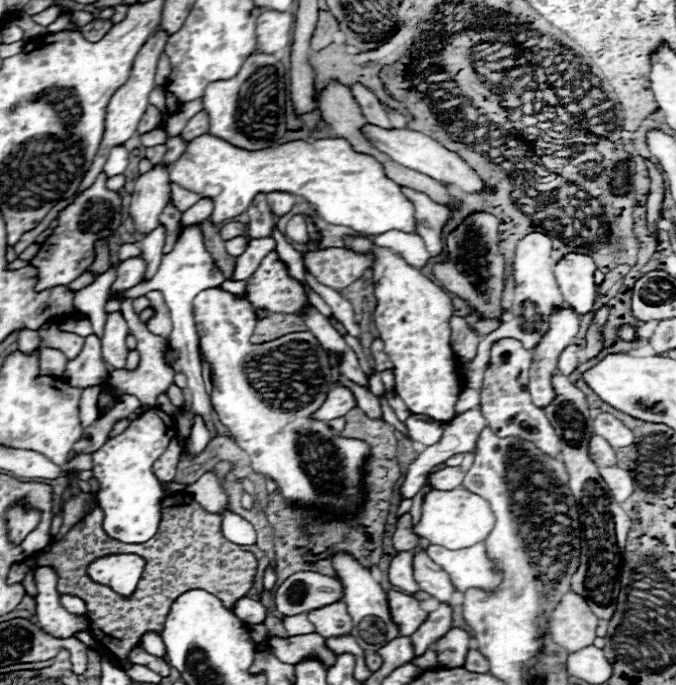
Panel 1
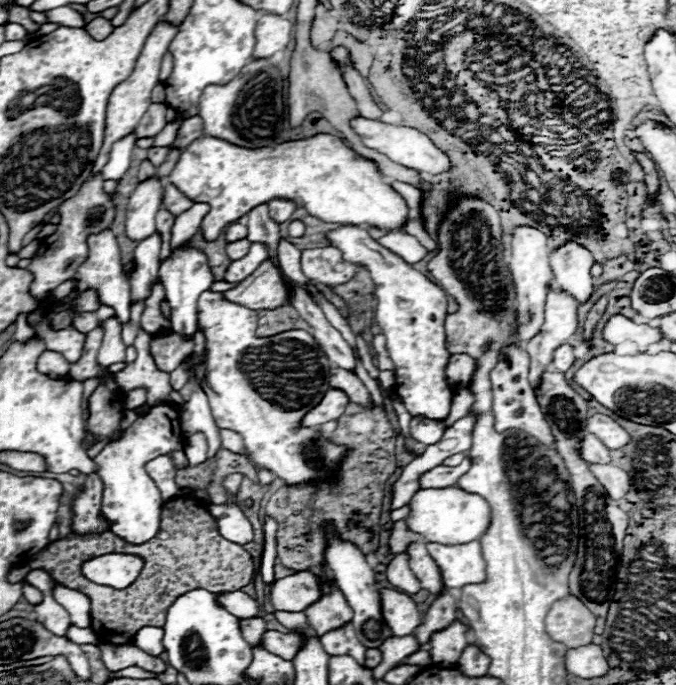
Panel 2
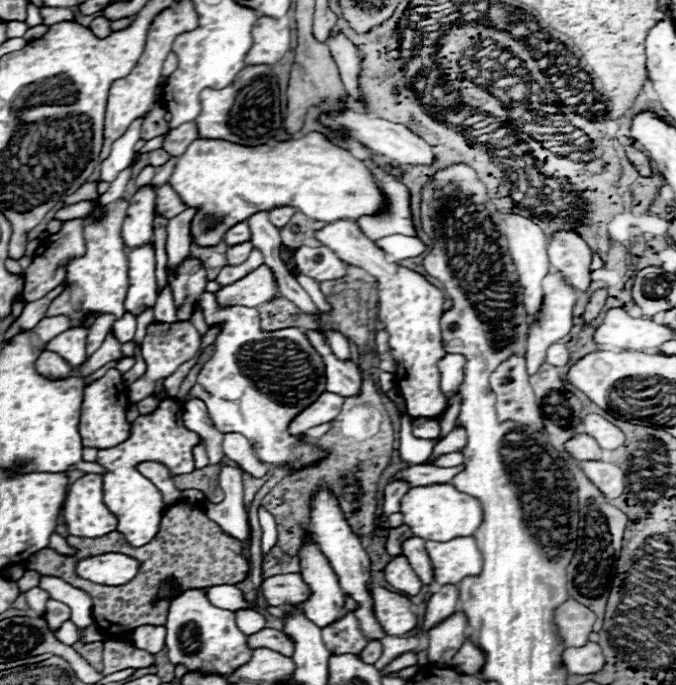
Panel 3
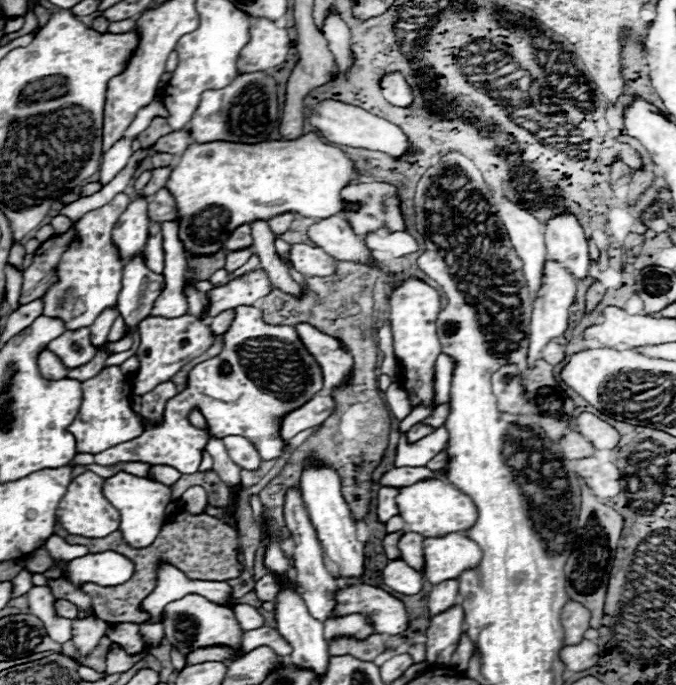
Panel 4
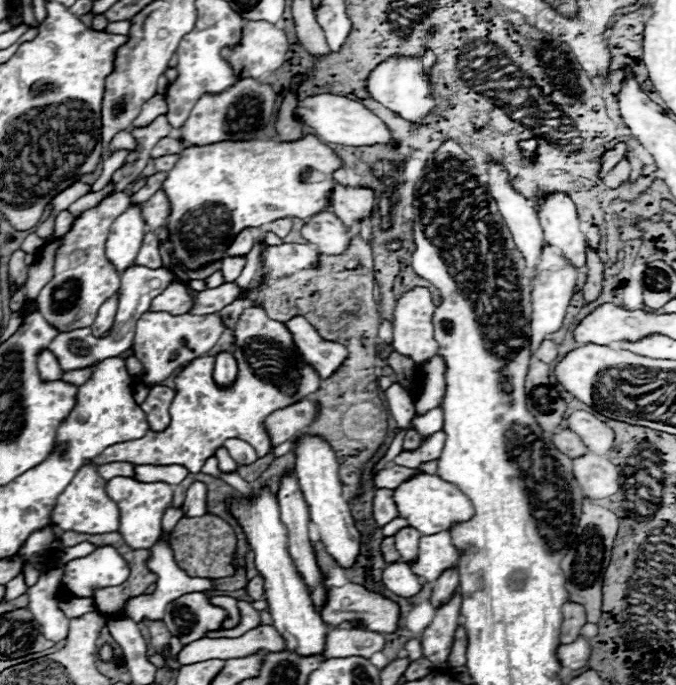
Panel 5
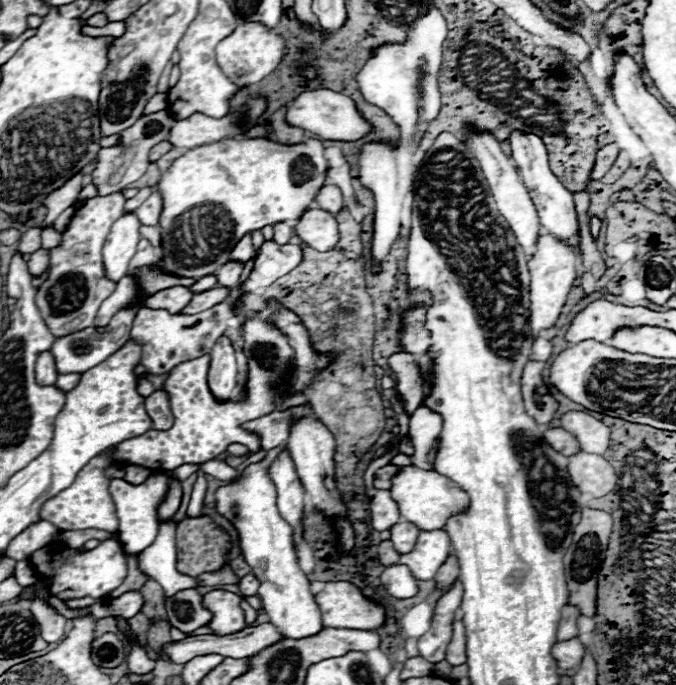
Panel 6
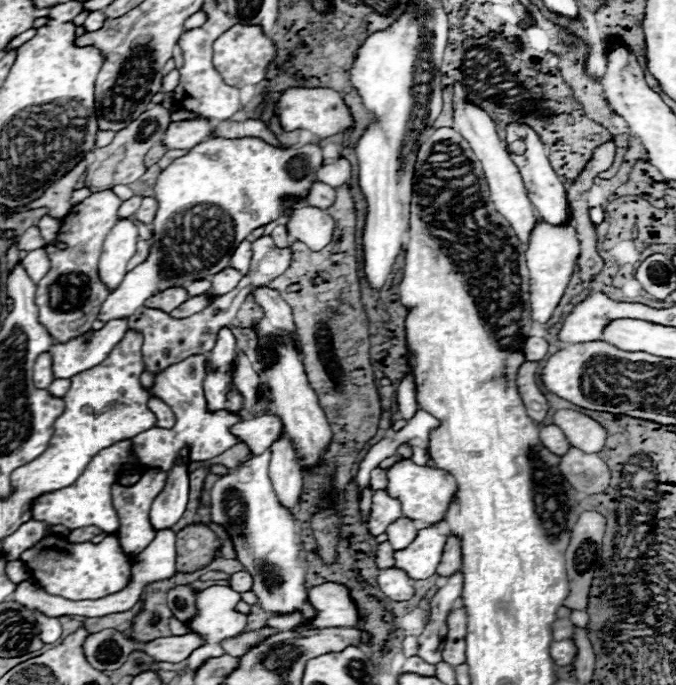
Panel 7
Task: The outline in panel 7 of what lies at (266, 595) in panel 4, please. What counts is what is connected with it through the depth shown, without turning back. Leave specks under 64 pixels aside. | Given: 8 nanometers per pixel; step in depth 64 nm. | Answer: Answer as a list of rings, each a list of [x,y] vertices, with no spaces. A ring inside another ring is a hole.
[[[236,572],[236,574],[230,574],[228,578],[228,584],[236,590],[236,592],[246,592],[250,590],[250,574],[248,572]]]

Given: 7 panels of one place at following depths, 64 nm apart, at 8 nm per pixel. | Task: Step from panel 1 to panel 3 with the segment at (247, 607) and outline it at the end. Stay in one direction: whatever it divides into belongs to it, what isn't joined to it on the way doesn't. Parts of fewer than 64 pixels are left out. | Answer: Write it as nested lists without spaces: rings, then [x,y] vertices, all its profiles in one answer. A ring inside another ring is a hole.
[[[222,584],[222,586],[210,586],[210,588],[202,588],[206,590],[206,598],[218,606],[218,608],[226,608],[226,610],[240,610],[240,608],[250,608],[250,604],[244,600],[242,592],[236,586],[230,584]]]

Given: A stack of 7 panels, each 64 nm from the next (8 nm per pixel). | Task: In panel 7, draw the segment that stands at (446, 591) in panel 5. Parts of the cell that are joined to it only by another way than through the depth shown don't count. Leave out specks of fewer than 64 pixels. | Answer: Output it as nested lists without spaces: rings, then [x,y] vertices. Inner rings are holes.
[[[450,534],[446,540],[446,548],[442,552],[442,564],[438,566],[440,576],[450,576],[462,566],[462,548],[460,548],[460,538]]]

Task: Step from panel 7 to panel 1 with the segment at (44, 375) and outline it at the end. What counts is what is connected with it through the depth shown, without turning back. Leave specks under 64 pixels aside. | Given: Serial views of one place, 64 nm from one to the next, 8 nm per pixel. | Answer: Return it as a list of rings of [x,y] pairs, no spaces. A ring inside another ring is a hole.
[[[42,348],[40,350],[40,372],[46,376],[62,376],[66,370],[66,356],[54,348]]]

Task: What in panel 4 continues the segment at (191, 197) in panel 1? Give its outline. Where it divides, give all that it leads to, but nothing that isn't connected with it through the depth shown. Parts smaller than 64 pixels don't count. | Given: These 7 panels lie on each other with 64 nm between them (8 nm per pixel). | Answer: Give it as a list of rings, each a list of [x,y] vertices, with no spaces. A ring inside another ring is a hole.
[[[166,188],[158,190],[152,198],[148,198],[148,218],[152,222],[162,224],[166,220],[174,220],[174,216],[176,216],[176,204],[170,192],[166,192]]]

